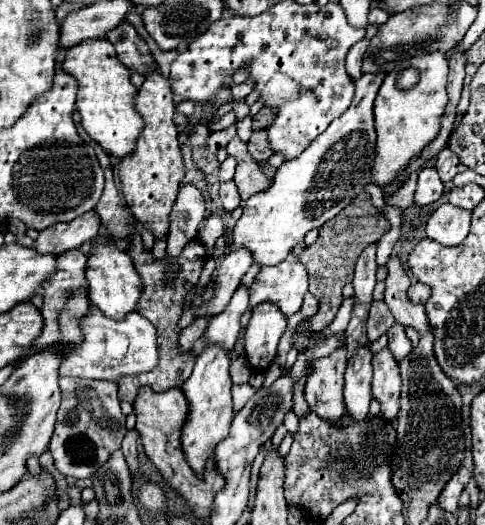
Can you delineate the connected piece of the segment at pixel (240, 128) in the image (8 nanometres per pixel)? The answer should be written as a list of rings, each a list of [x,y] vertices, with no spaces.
[[[247,115],[245,119],[237,119],[233,125],[237,127],[237,135],[247,143],[249,137],[251,137],[251,133],[253,133],[253,117]]]

